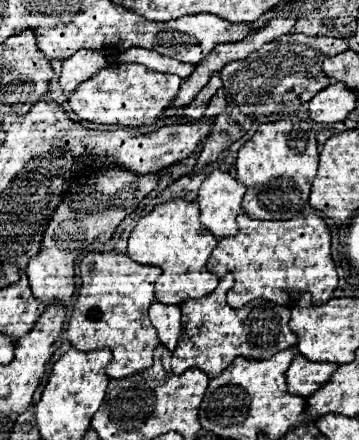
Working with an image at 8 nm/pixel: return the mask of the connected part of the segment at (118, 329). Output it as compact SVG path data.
M116 252L88 254L80 262L82 286L68 320L66 336L70 344L82 352L110 348L110 378L122 378L152 366L152 350L160 344L160 340L148 318L148 308L154 302L154 282L158 276L160 268L136 264L126 254Z

